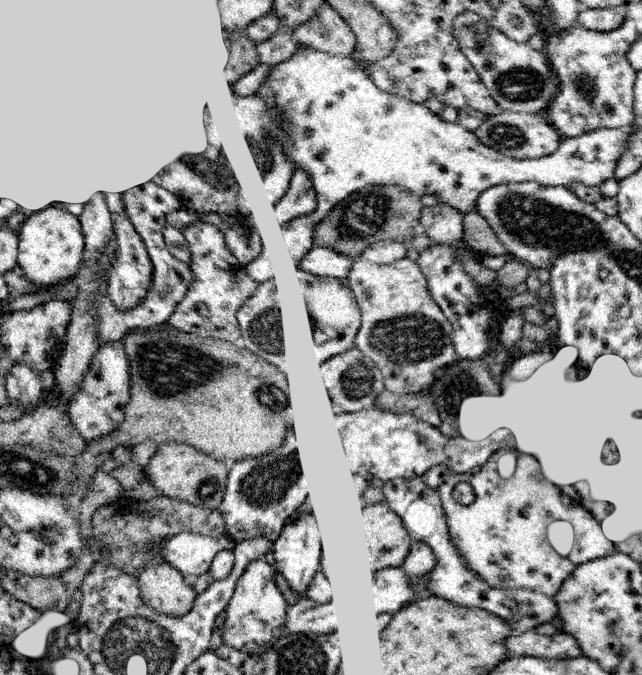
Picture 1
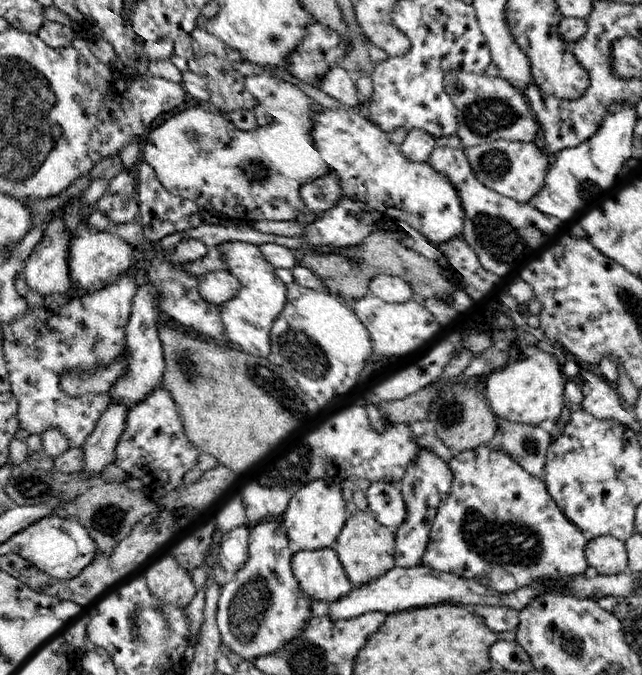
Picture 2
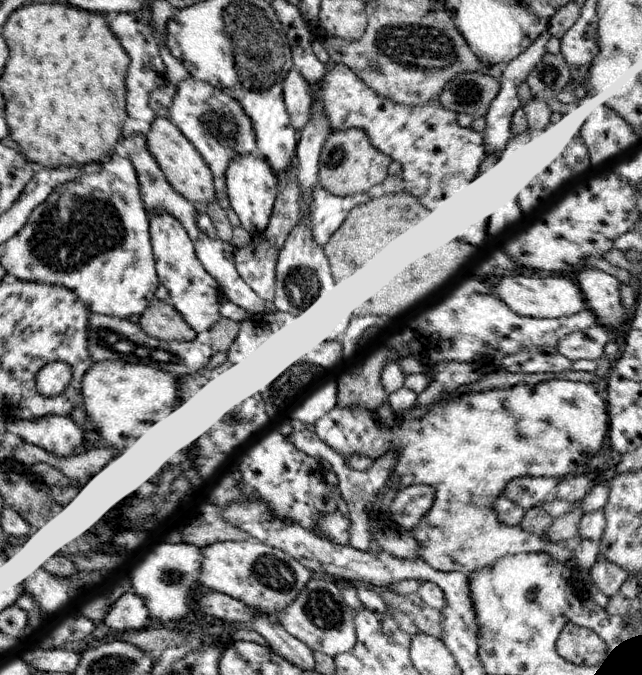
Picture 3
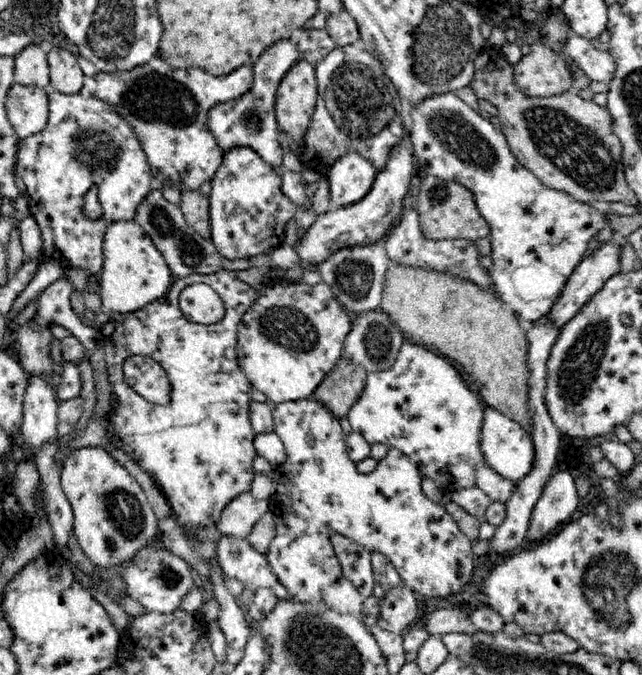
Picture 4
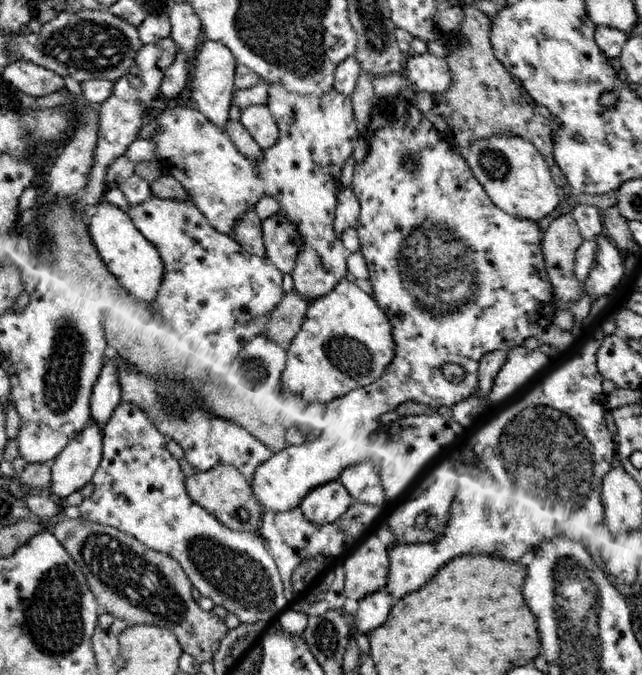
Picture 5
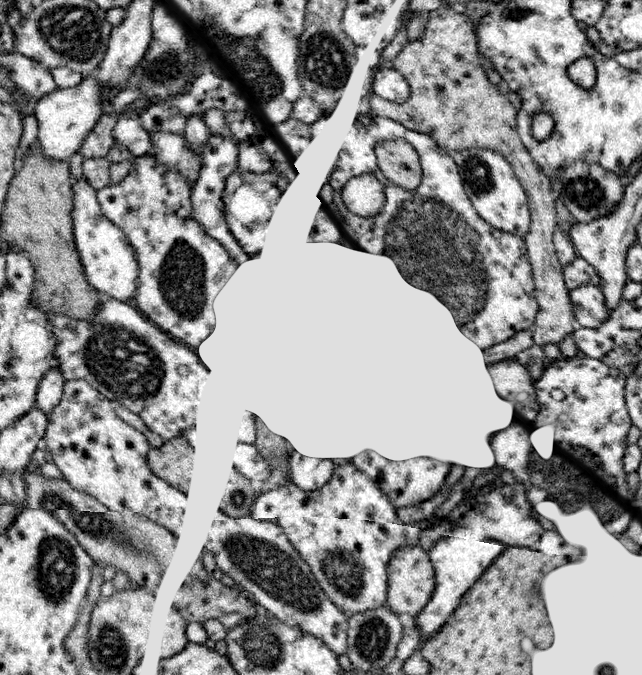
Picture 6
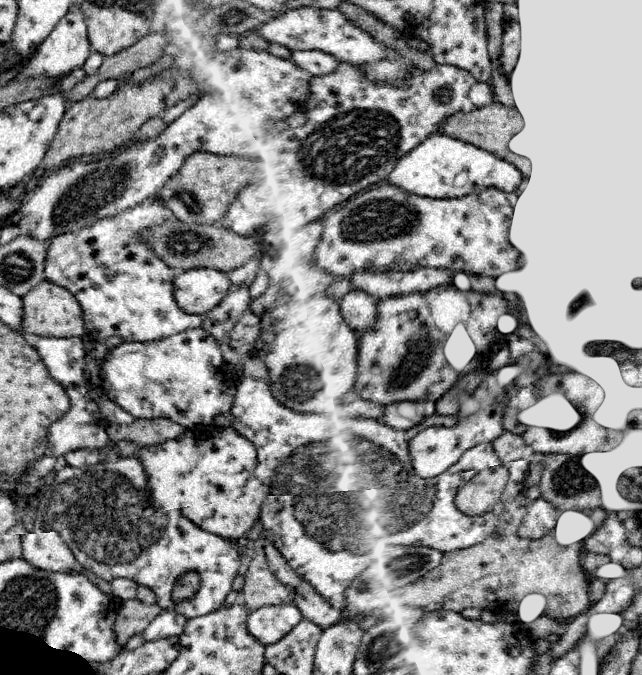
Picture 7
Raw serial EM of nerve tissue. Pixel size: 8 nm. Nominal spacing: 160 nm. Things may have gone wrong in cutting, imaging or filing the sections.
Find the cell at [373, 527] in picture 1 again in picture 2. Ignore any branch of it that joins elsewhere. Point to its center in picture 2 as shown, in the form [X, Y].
[369, 550]

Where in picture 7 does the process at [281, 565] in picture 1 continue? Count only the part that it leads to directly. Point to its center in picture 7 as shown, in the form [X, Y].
[197, 292]

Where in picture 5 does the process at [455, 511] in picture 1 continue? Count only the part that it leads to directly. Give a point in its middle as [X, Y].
[491, 513]

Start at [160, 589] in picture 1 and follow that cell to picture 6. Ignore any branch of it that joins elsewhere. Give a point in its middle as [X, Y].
[133, 625]

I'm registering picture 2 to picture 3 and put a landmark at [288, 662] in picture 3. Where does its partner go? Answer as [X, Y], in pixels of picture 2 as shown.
[522, 75]

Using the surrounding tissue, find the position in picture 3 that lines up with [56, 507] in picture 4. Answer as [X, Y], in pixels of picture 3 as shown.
[207, 601]

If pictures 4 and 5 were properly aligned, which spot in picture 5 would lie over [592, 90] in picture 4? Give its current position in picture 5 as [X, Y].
[112, 638]

